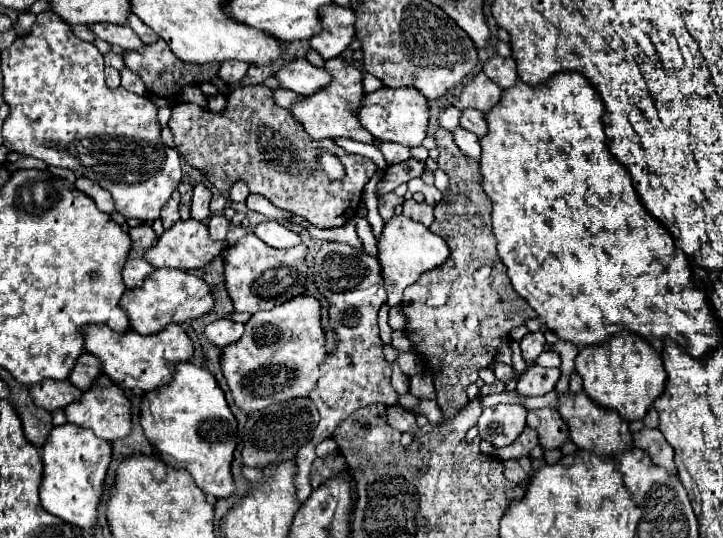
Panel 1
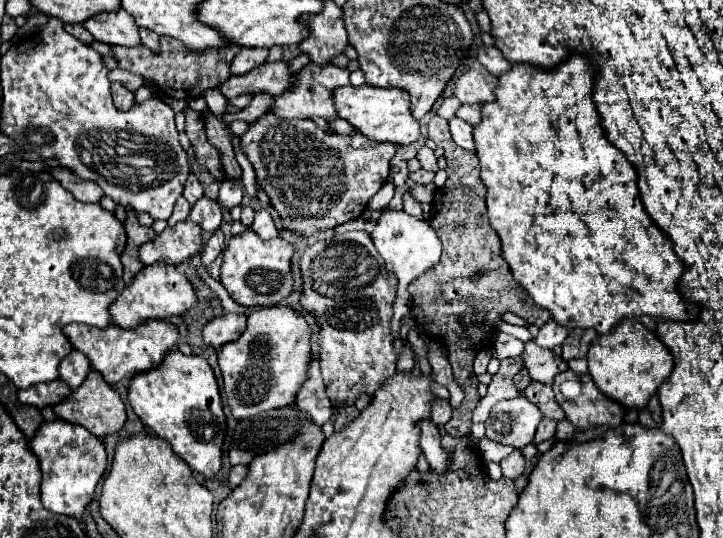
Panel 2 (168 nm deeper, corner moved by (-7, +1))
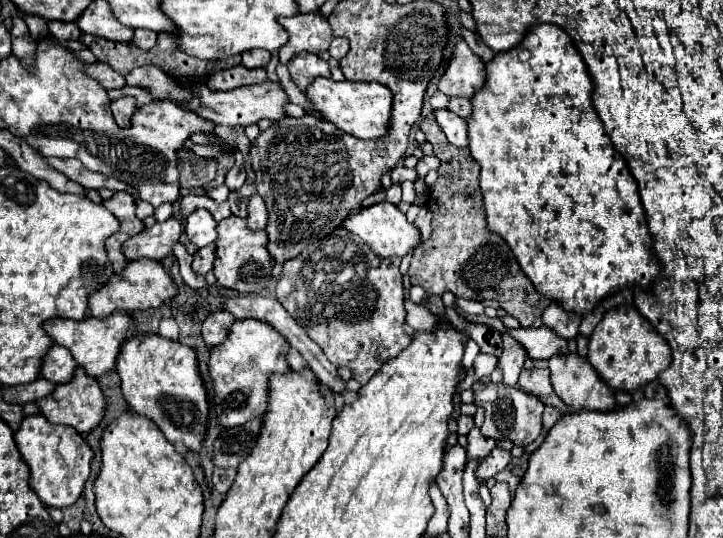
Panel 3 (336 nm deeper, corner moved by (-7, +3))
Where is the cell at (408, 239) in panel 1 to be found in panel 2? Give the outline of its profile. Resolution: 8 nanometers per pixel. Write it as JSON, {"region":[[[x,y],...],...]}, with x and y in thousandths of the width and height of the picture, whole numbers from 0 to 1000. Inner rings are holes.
{"region":[[[541,387],[527,390],[521,420],[513,431],[513,446],[521,457],[527,480],[533,483],[535,502],[546,506],[549,520],[552,520],[552,539],[549,539],[549,554],[546,554],[546,565],[544,565],[546,584],[544,584],[544,599],[541,599],[544,621],[549,625],[552,595],[560,584],[566,584],[568,558],[566,558],[563,532],[568,528],[568,520],[574,520],[574,513],[585,509],[591,498],[596,498],[596,494],[602,494],[607,487],[607,480],[610,480],[610,454],[607,454],[607,442],[602,439],[602,428],[588,409],[577,409],[577,405],[566,401],[557,390],[541,390]]]}

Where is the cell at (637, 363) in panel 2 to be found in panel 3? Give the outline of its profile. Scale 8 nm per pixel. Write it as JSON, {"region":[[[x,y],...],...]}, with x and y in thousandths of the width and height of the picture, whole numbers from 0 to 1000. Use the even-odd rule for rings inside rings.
{"region":[[[864,565],[842,576],[826,602],[815,628],[812,669],[817,680],[823,680],[826,695],[840,710],[840,717],[859,729],[878,729],[903,710],[911,691],[928,680],[928,647],[878,569]]]}

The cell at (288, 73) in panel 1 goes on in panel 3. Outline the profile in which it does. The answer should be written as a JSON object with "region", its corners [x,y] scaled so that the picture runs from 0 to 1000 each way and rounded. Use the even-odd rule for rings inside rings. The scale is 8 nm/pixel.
{"region":[[[322,123],[317,130],[306,130],[297,141],[289,145],[286,164],[289,167],[322,167],[331,160],[347,160],[347,156],[361,156],[369,149],[369,130],[344,130],[339,123]]]}

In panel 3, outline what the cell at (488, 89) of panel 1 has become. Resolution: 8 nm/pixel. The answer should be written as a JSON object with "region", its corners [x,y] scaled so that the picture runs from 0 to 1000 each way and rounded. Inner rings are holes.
{"region":[[[635,71],[629,100],[607,149],[607,171],[618,178],[646,178],[651,182],[671,152],[671,115],[649,93],[649,86]]]}

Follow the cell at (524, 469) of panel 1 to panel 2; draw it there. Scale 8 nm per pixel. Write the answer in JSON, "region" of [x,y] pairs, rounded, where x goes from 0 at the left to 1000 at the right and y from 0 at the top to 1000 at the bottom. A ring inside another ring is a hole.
{"region":[[[710,836],[698,855],[693,855],[693,870],[696,870],[696,885],[698,888],[718,888],[726,874],[726,851],[721,848],[718,836]]]}

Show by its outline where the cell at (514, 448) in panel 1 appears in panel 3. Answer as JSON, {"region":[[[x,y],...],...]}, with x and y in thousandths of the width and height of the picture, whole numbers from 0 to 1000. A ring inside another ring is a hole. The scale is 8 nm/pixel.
{"region":[[[754,755],[754,766],[751,766],[751,803],[757,807],[768,792],[768,784],[773,777],[776,777],[776,766],[773,762],[768,762],[765,755]]]}

